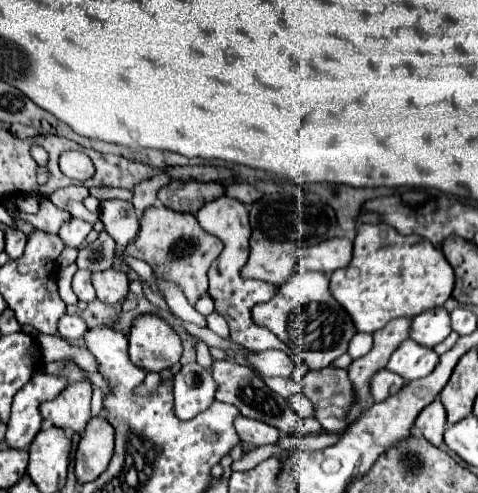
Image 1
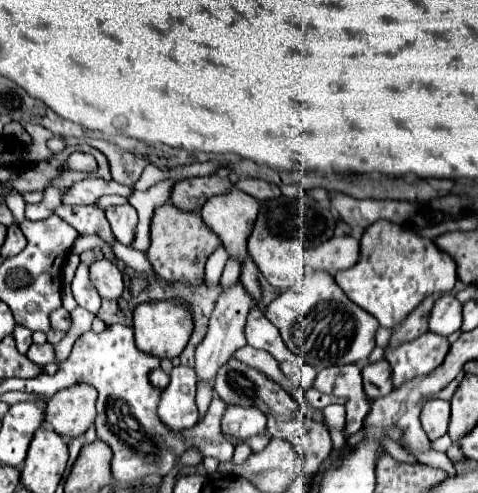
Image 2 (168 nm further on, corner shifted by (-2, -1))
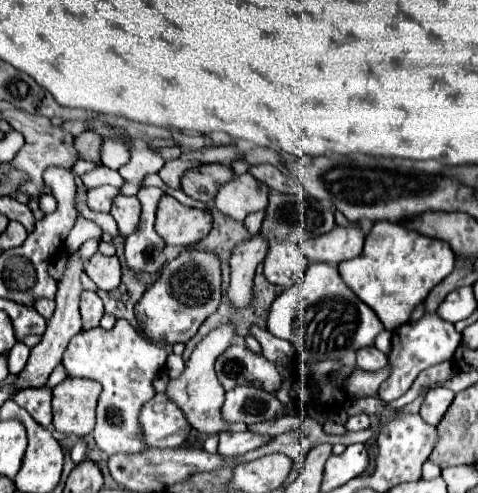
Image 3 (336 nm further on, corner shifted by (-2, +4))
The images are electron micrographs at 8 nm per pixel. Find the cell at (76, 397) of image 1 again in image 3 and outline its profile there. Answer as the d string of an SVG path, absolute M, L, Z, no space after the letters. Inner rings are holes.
M66 378L52 390L52 426L58 432L88 436L96 422L96 400L102 386L86 378Z

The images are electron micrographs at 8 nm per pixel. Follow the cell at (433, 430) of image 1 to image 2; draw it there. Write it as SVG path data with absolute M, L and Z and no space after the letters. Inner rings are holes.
M432 399L422 407L420 423L422 423L428 439L432 439L432 441L446 433L448 419L450 419L450 401Z

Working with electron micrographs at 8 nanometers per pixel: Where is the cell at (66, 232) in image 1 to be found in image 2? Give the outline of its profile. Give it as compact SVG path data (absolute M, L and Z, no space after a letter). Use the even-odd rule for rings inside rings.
M60 205L58 209L54 209L54 213L68 221L78 233L96 233L108 245L112 245L114 235L104 211L98 205Z

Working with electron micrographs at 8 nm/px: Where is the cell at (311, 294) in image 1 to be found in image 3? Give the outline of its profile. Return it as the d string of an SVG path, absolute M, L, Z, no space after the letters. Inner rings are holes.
M308 262L304 278L284 290L270 306L268 332L294 344L308 362L352 360L360 348L374 346L376 336L384 330L374 310L358 300L358 296L342 282L338 265Z

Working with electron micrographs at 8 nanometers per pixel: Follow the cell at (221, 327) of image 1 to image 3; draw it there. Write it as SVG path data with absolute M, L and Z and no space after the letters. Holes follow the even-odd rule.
M254 212L254 214L250 214L250 216L244 220L244 226L246 226L246 230L248 230L250 236L254 236L254 234L260 230L262 218L264 218L264 212Z

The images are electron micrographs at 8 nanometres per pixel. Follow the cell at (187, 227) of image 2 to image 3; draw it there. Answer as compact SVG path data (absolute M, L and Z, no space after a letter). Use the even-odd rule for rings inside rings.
M164 196L156 212L156 232L168 246L194 246L212 230L212 216L204 210L186 208L172 196Z

